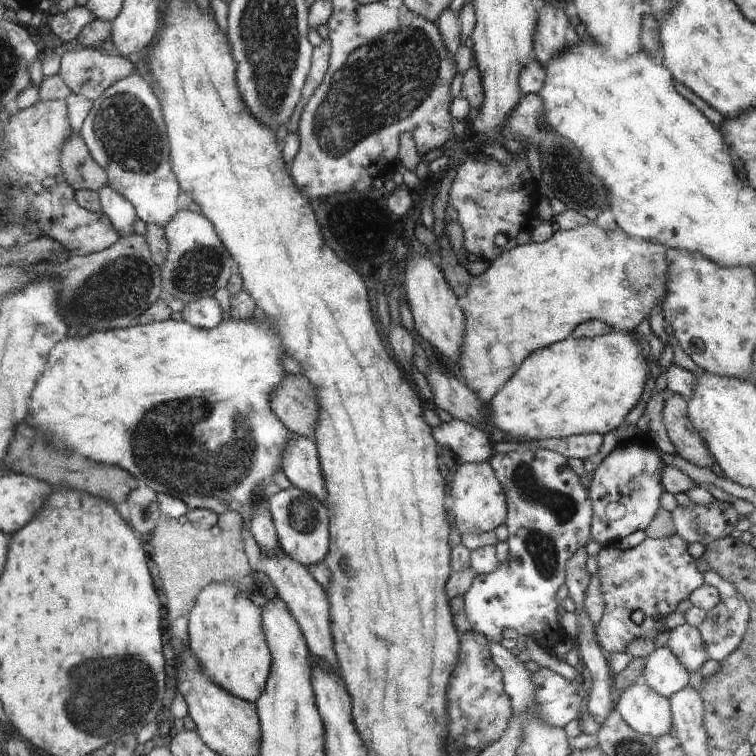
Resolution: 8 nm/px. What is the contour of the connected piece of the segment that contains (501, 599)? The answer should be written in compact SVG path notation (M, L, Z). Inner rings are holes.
M555 451L495 452L489 463L507 496L506 542L511 557L495 572L477 575L472 582L464 596L468 622L490 642L500 643L504 628L516 630L522 637L532 636L542 648L548 640L569 639L556 620L556 592L564 584L564 564L590 534L593 509L588 492L568 468L566 457Z

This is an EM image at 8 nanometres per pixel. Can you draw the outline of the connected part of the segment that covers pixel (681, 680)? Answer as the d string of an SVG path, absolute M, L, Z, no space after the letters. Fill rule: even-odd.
M665 644L655 649L645 659L642 681L656 692L670 700L672 694L680 693L689 686L689 671L672 654L670 647Z

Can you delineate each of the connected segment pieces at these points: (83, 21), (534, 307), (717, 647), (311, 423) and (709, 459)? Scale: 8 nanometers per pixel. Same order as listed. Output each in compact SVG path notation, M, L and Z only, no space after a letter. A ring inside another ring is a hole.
M85 7L76 11L57 13L50 19L52 34L61 41L79 39L80 34L97 20L96 14Z
M586 224L577 227L575 230L560 230L544 243L524 244L500 254L500 257L490 263L485 272L474 276L466 294L465 309L468 310L467 335L464 338L463 355L458 362L458 366L462 376L465 378L467 388L474 392L480 402L489 404L491 399L511 381L519 371L520 366L523 366L523 363L527 361L533 352L566 340L566 338L571 337L580 325L587 321L600 320L608 324L613 331L636 333L636 326L650 314L652 306L661 303L667 295L669 273L667 259L664 256L665 253L667 253L667 249L664 246L652 244L652 242L644 242L636 238L628 238L628 235L624 234L619 227L614 232L606 232L606 230L602 230L602 228L594 226L594 224Z
M712 569L706 571L703 573L703 580L704 584L712 586L719 591L721 602L715 609L706 611L706 618L704 618L704 622L698 626L698 630L710 659L722 662L722 660L725 660L736 648L738 648L740 642L746 639L746 635L750 629L750 608L744 596L736 590L736 586L734 586L732 582L724 580L718 572L714 572Z
M304 376L284 378L271 398L271 408L293 434L314 438L318 424L318 402L314 386Z
M672 393L665 398L662 416L677 456L698 468L716 469L710 448L688 420L687 402L680 394Z

